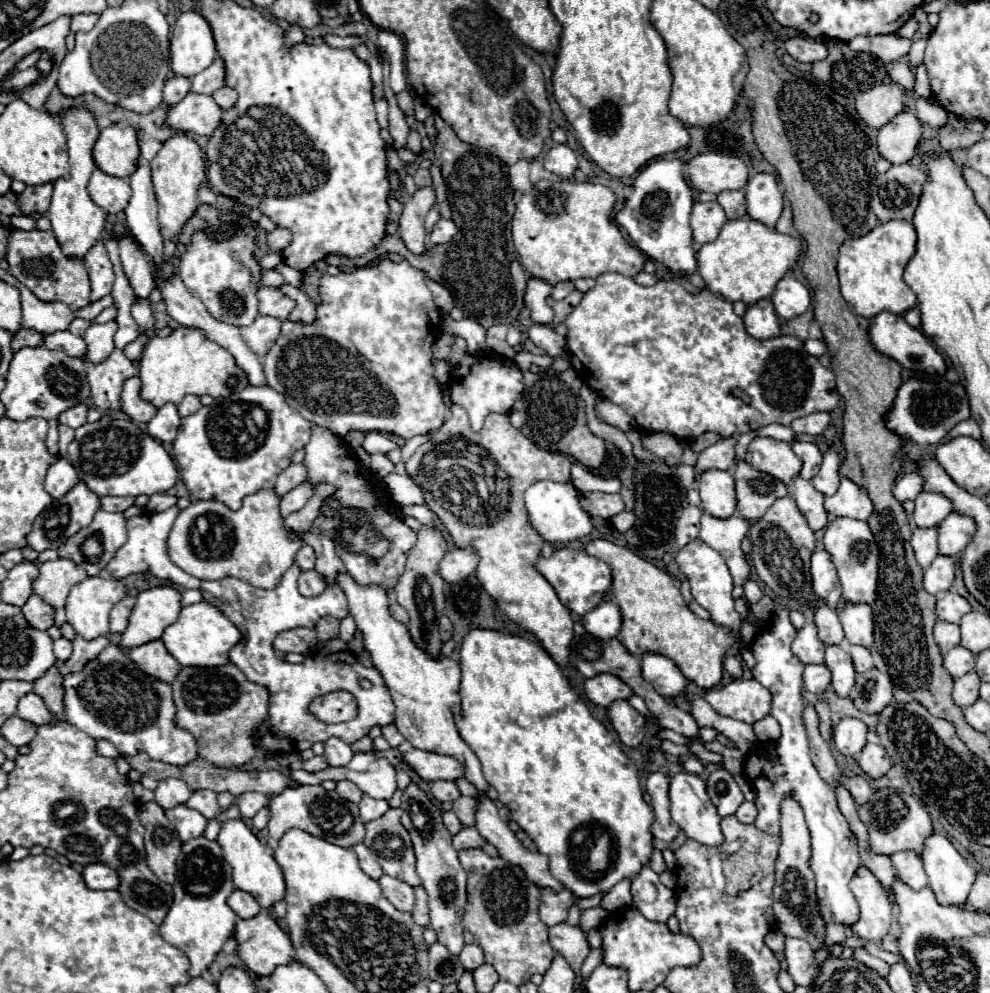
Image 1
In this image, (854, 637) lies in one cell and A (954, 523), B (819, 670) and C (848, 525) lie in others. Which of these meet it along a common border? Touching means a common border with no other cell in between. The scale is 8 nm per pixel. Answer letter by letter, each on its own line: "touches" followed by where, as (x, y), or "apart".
A: apart
B: apart
C: touches (855, 604)

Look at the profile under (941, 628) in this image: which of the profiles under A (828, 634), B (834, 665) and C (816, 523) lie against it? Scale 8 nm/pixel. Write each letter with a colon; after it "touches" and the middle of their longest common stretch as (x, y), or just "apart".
A: apart
B: apart
C: apart

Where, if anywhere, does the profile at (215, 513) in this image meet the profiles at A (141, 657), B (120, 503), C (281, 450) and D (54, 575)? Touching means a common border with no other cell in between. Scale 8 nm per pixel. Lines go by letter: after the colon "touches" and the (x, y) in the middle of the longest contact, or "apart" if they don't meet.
A: apart
B: apart
C: touches (226, 505)
D: apart

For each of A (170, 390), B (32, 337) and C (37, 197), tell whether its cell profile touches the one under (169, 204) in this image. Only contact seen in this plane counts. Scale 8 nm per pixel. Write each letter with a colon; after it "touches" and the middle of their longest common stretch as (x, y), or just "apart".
A: apart
B: apart
C: apart

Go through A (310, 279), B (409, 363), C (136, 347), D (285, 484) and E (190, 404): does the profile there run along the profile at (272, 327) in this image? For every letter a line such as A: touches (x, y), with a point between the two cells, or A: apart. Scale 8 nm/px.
A: apart
B: touches (275, 341)
C: apart
D: apart
E: apart

